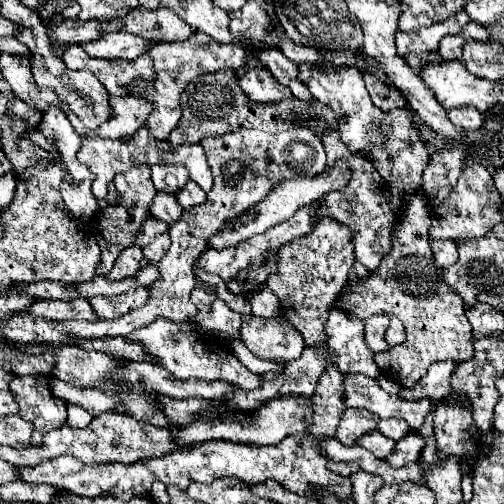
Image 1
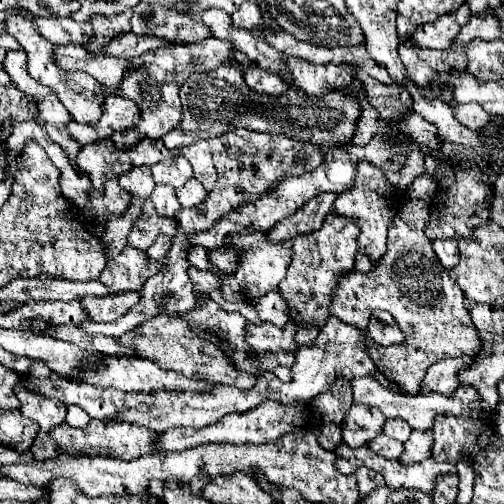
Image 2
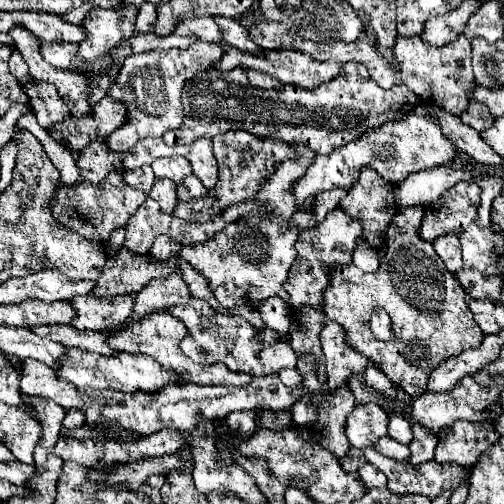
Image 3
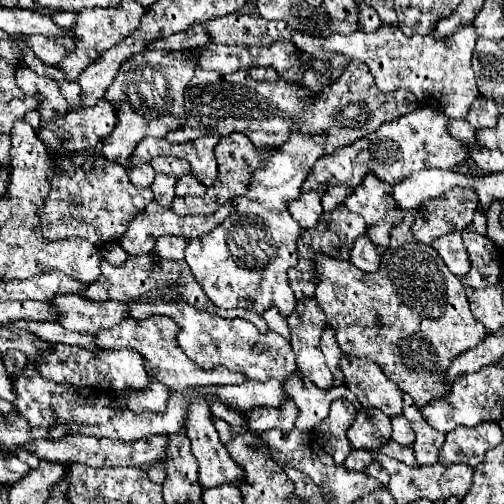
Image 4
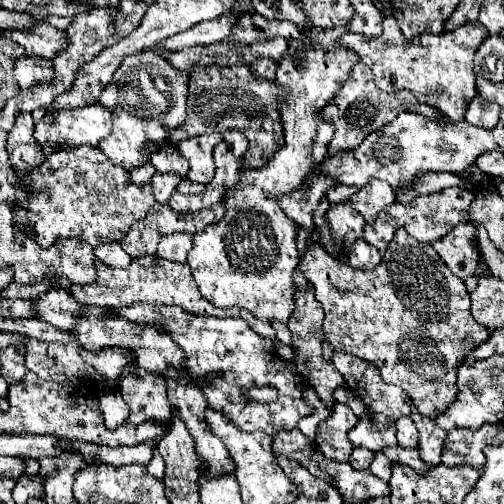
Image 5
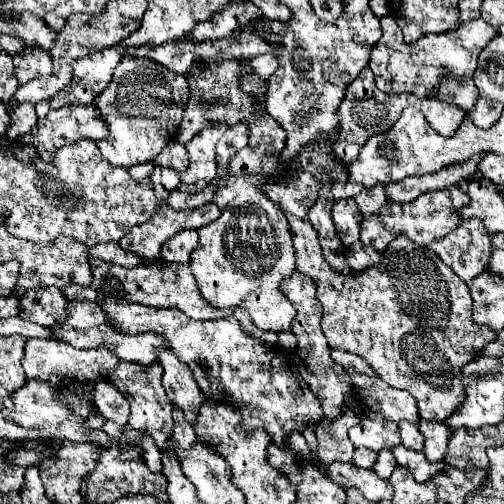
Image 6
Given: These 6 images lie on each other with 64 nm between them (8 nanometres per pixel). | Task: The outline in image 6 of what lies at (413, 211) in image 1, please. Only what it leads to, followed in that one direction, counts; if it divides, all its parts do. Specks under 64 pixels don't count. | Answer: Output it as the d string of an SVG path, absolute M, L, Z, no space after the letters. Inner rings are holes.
M290 214L286 216L296 250L296 270L312 278L318 288L318 300L324 308L322 330L328 346L334 350L360 354L388 386L410 392L422 418L438 422L446 420L464 400L464 388L460 384L462 366L474 360L486 342L496 338L492 328L480 326L472 320L472 298L468 286L428 246L420 246L406 236L398 236L388 244L380 264L364 272L344 276L334 272L324 260L312 224Z

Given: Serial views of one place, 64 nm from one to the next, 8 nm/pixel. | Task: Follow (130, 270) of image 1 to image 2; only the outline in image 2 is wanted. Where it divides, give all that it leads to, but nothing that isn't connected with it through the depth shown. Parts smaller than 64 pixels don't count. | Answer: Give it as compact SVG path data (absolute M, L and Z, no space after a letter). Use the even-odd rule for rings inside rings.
M126 246L120 256L110 260L100 274L100 282L108 286L110 294L140 290L146 278L160 270L160 262L150 260L142 250Z

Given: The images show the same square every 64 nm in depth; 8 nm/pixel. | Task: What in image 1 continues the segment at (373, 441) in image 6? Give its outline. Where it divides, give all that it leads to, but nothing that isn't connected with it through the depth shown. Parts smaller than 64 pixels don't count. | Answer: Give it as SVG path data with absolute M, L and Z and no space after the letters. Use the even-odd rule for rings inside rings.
M348 408L348 410L342 412L342 418L340 418L340 424L338 424L334 438L340 440L342 444L354 444L360 434L374 432L376 422L378 422L378 416L370 414L368 410Z

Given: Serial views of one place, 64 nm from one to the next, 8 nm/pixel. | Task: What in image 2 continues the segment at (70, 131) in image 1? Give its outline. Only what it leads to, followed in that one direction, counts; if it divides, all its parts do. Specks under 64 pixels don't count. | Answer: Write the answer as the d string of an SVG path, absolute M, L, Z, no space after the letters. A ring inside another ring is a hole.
M56 94L46 96L44 100L38 102L38 110L40 116L36 118L36 122L48 132L48 136L60 144L60 148L66 152L66 156L70 158L70 164L76 168L74 158L80 152L80 144L76 144L76 140L72 140L72 136L68 136L68 120L72 120L70 112L64 108L64 104L56 98Z

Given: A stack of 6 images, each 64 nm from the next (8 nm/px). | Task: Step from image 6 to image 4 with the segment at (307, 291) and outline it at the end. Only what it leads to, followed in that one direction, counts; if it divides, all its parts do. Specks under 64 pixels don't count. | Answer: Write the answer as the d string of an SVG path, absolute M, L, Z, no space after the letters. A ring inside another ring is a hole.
M300 300L296 304L296 310L288 316L288 326L290 326L290 344L292 350L296 354L296 364L302 376L306 376L308 380L312 380L318 388L328 390L332 386L332 372L328 370L326 362L324 362L324 354L320 350L320 334L326 328L326 316L322 312L322 308L316 304L316 300Z

